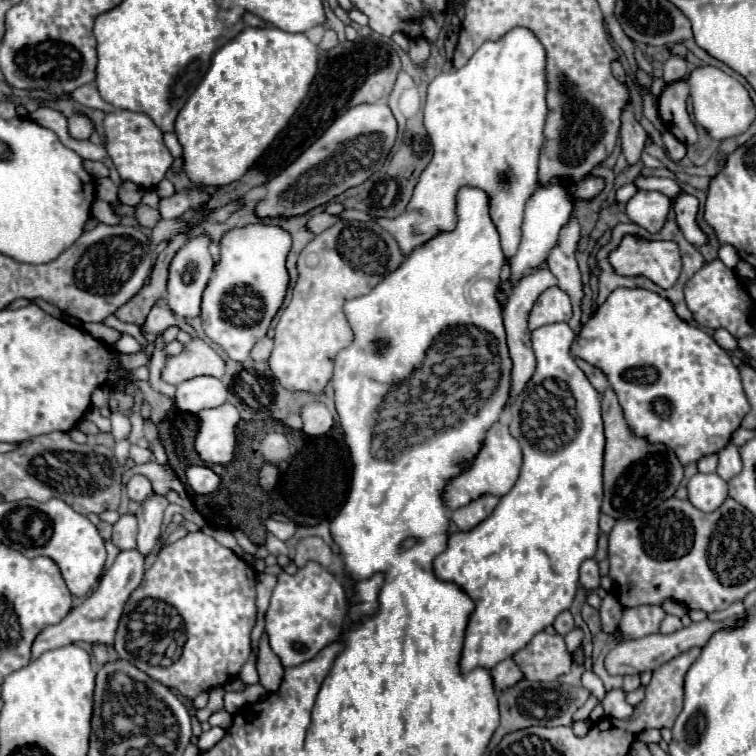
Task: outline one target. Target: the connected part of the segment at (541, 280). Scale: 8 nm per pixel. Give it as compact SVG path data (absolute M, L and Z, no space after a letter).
M538 268L536 272L524 276L508 294L508 300L504 304L504 326L506 326L506 336L508 336L508 348L510 348L510 358L514 362L512 368L512 396L520 394L524 384L532 378L532 372L536 368L536 358L530 346L530 330L528 330L528 316L530 310L534 306L534 302L538 300L538 296L548 290L550 286L556 286L556 276L548 270L548 268Z

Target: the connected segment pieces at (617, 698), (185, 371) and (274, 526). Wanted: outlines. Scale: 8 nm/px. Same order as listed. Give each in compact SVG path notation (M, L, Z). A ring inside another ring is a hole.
M610 690L602 700L602 706L606 716L612 716L612 718L630 718L634 712L634 708L624 700L622 690Z
M200 338L184 344L178 356L170 356L162 368L162 380L168 384L180 384L194 376L214 376L222 378L226 370L224 360Z
M268 518L266 522L264 522L264 526L266 526L266 530L270 532L270 534L274 534L276 538L280 538L280 540L288 540L288 538L292 538L294 536L294 532L296 532L296 524L294 522L276 522L276 520L272 520L272 518Z

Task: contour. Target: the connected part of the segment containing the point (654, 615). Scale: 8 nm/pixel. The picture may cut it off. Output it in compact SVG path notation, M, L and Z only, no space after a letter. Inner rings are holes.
M636 606L624 608L620 630L624 638L642 638L646 634L654 634L660 628L666 612L660 606Z

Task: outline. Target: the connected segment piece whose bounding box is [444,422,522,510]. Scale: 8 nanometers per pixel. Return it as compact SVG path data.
M496 422L488 430L486 440L484 440L484 448L480 450L476 460L472 464L468 464L468 468L464 468L464 472L448 484L448 488L444 492L444 500L446 500L448 508L456 510L456 508L470 504L472 500L476 500L484 494L492 494L496 498L502 498L504 494L510 492L512 484L516 482L518 472L520 472L520 464L522 464L522 452L520 452L518 440L508 432L506 424Z

